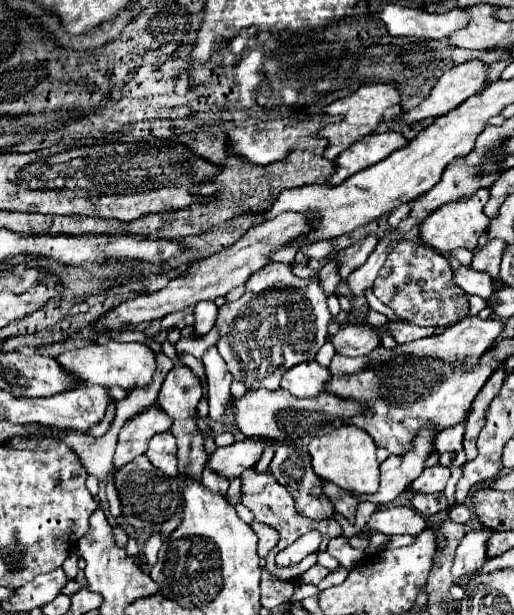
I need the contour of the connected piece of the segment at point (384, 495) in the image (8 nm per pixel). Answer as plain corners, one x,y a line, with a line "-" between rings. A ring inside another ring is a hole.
424,428
420,436
414,440
414,450
406,452
402,456
388,456
380,464
380,488
376,494
354,494
360,502
368,500
372,504
388,504
396,500
406,486
420,476
424,470
424,460
434,448
434,432
430,428

